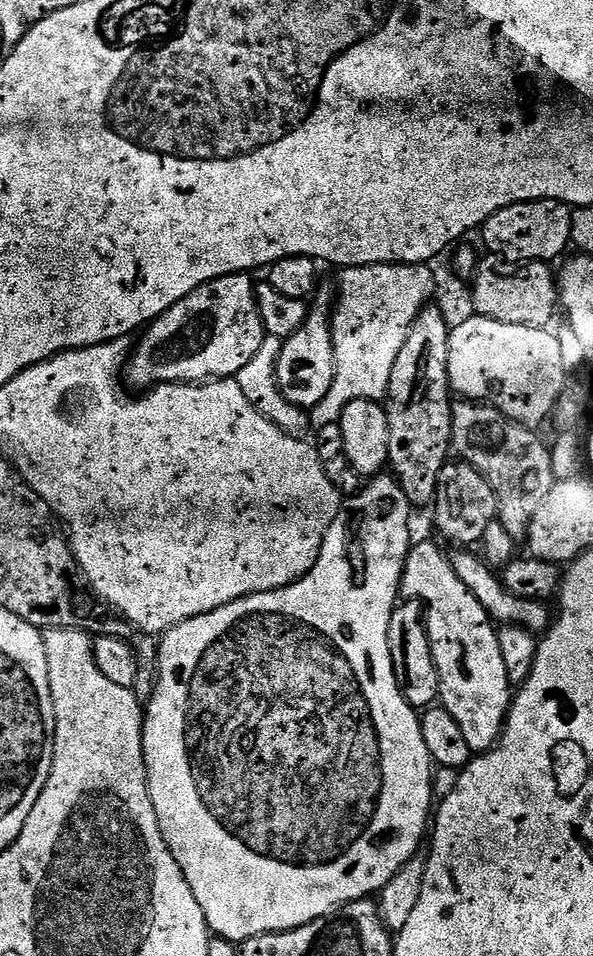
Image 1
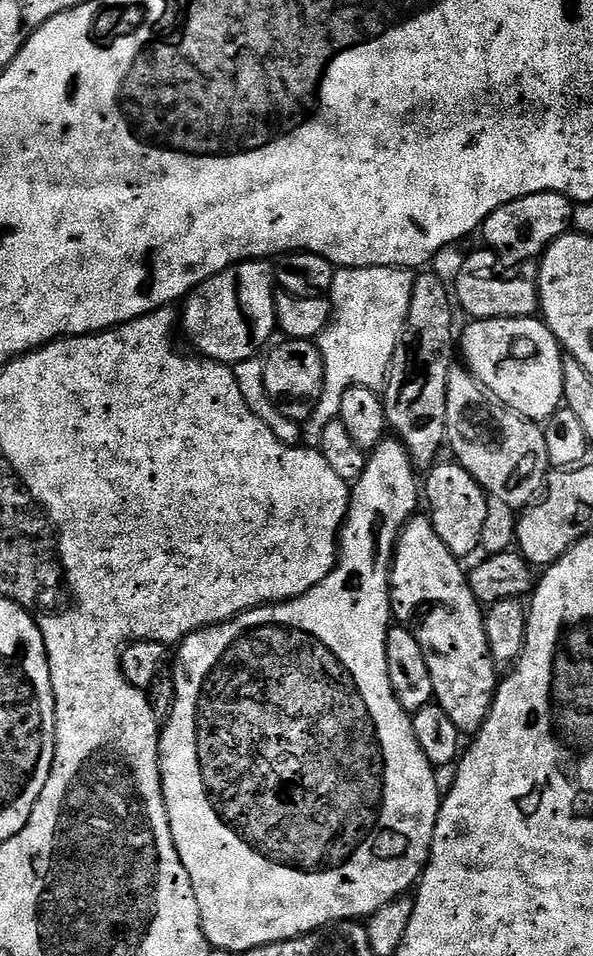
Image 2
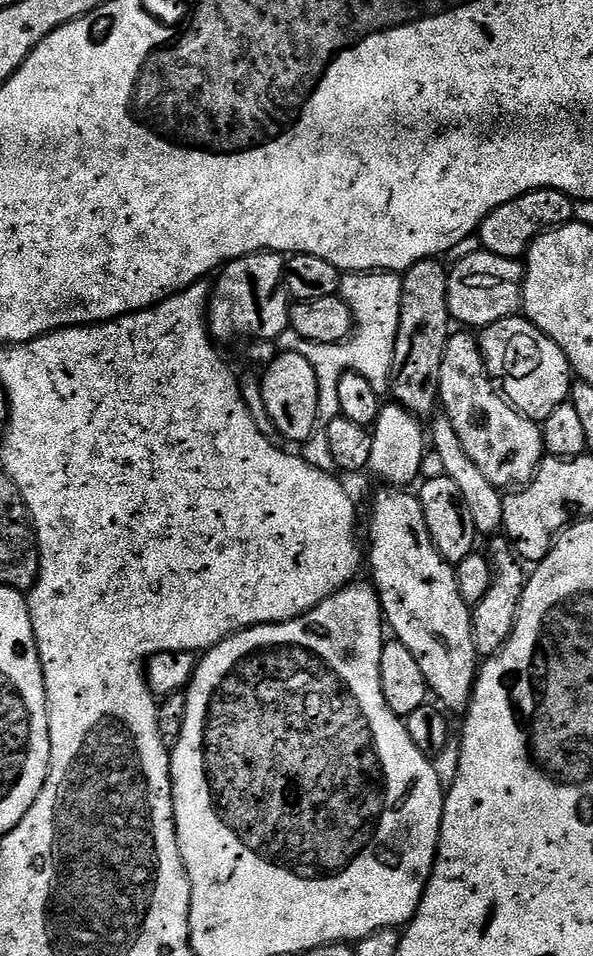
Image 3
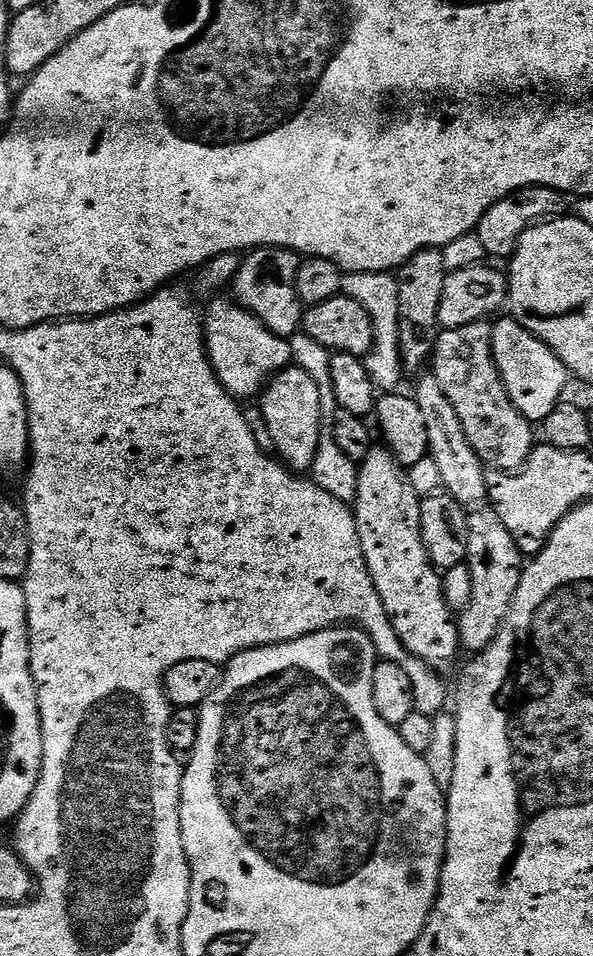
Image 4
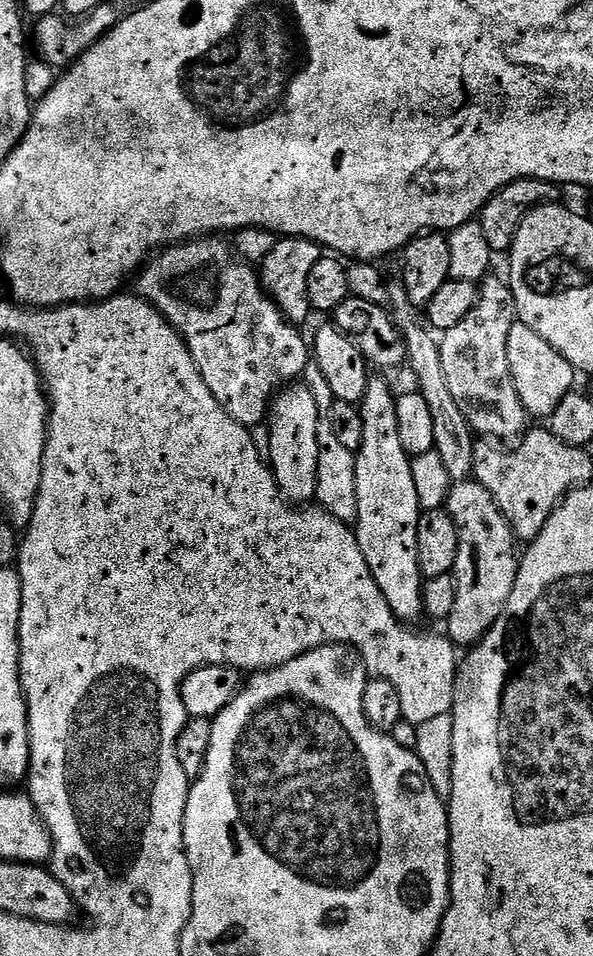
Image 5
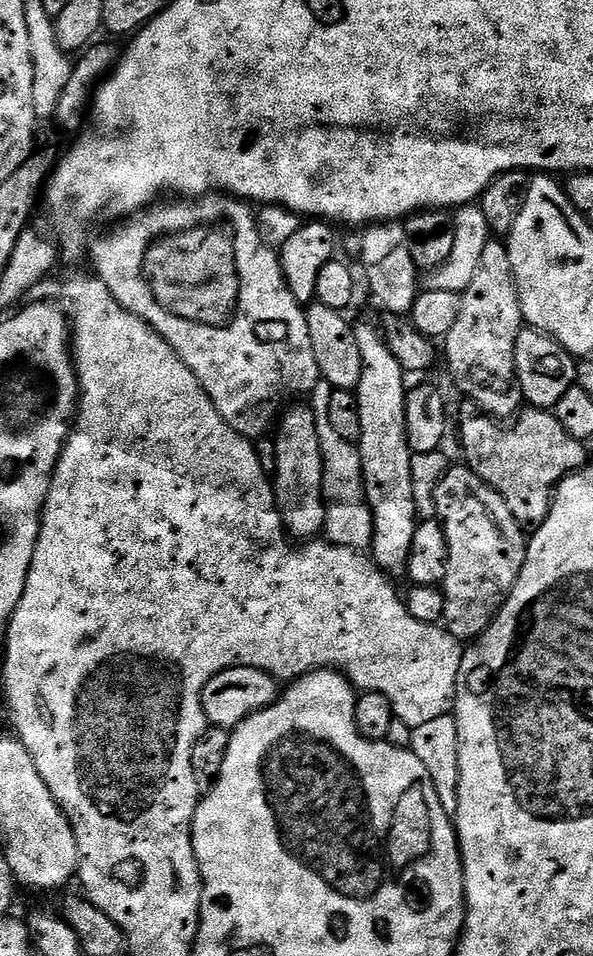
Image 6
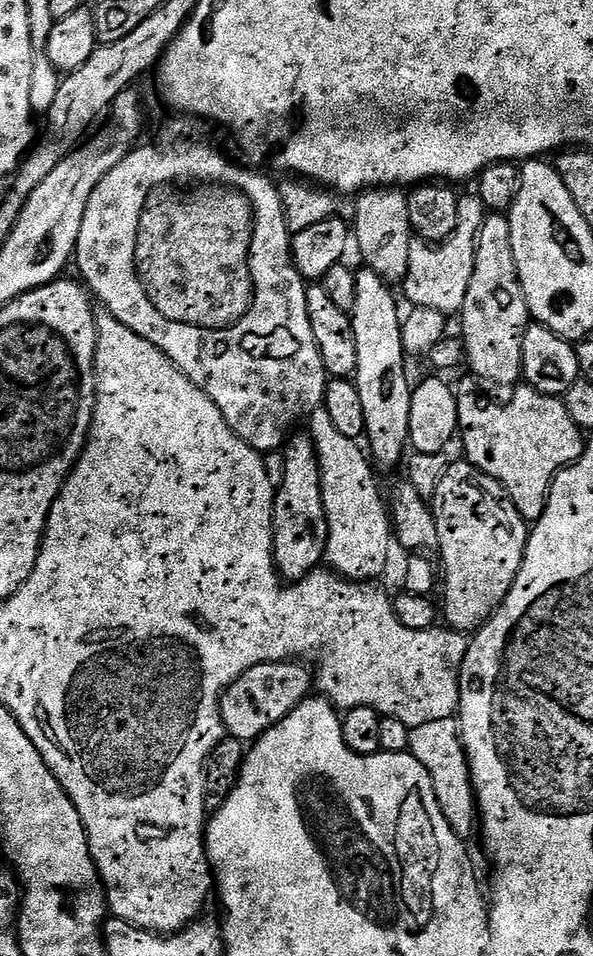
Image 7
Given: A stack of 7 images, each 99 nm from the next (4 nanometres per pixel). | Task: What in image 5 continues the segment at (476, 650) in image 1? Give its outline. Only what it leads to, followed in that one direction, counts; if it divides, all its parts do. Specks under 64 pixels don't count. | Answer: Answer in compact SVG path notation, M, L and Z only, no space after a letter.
M376 374L369 379L366 394L358 405L362 414L363 433L362 446L356 453L358 514L354 521L354 531L358 546L362 546L362 558L366 558L366 566L370 566L370 574L374 574L374 582L378 582L378 590L382 590L382 598L386 598L396 619L401 622L416 622L412 620L424 616L422 592L425 579L420 575L418 554L418 518L422 511L420 488L416 485L415 474L412 473L413 457L402 446L402 438L398 438L397 393L392 392L391 386L380 376L383 375Z

